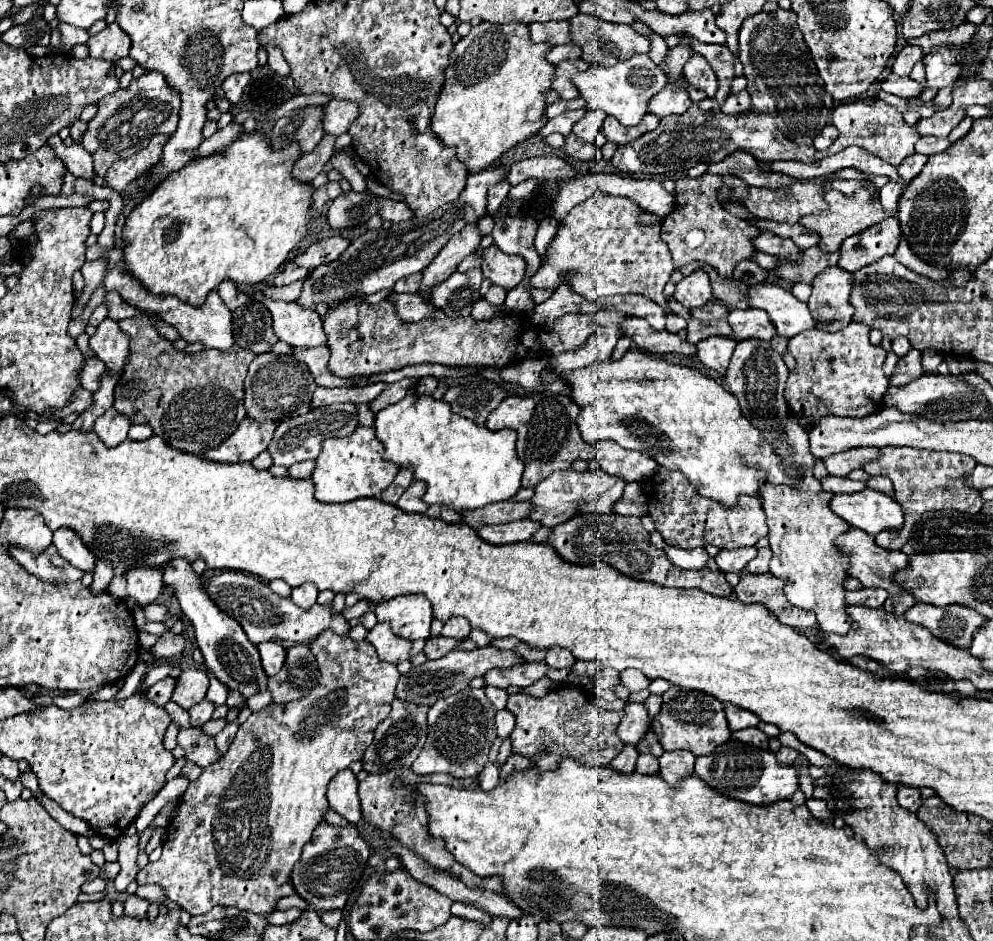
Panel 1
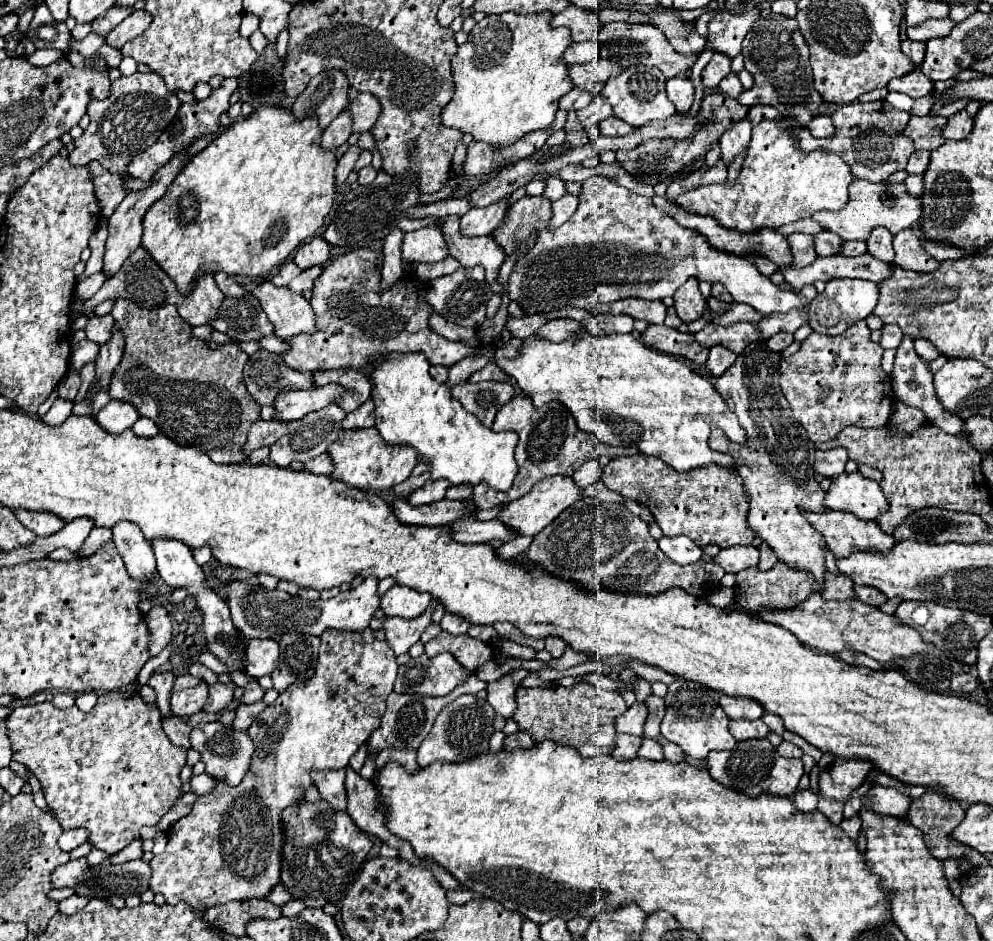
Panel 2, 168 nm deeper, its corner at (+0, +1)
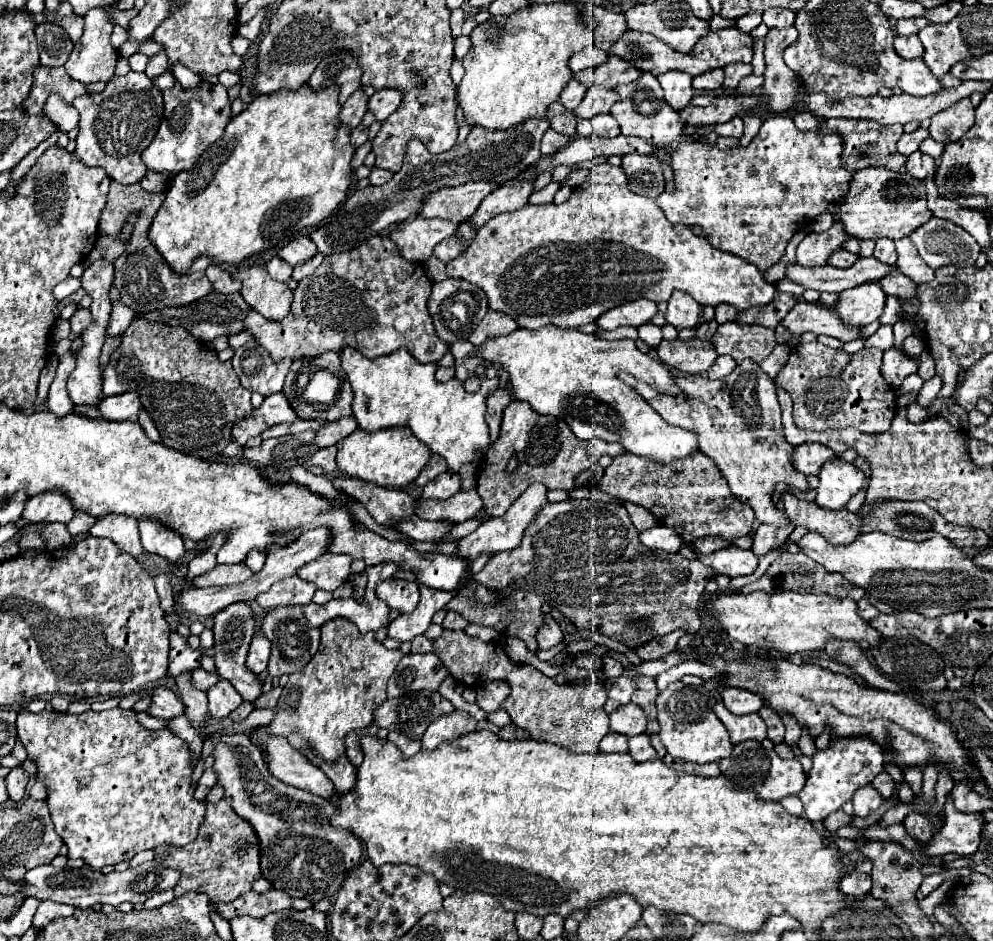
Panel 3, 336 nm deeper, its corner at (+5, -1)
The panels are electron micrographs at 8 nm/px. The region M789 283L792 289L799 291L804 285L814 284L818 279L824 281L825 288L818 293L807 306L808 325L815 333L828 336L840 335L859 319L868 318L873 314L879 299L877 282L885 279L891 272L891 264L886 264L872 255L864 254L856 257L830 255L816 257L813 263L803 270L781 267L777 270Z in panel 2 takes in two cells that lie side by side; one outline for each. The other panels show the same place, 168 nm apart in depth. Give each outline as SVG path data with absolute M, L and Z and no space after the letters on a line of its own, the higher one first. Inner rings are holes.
M864 254L856 257L830 255L816 257L813 263L803 270L781 267L777 270L789 283L792 289L799 291L804 285L814 284L818 279L827 282L831 278L860 278L879 282L889 276L891 264L886 264L872 255Z
M831 278L825 283L822 293L818 293L807 306L808 325L815 333L828 336L840 335L859 319L873 314L879 299L877 282L860 278Z

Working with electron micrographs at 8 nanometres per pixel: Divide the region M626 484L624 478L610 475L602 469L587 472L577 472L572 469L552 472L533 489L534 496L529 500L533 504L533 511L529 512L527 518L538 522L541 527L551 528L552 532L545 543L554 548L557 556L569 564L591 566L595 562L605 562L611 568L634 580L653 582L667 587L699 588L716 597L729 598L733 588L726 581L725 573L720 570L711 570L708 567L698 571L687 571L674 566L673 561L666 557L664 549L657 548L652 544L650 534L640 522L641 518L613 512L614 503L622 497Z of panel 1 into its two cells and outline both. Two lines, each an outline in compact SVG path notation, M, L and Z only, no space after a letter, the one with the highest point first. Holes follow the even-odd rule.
M572 469L552 472L533 489L534 496L529 500L533 504L533 511L529 512L527 518L538 522L541 527L554 528L573 516L587 513L611 514L614 503L622 497L626 484L624 478L610 475L602 469L587 472Z
M590 513L573 516L570 520L551 528L546 544L554 548L558 557L569 564L591 566L595 562L605 562L624 576L646 582L653 582L667 587L699 588L716 597L729 598L733 588L726 581L725 573L708 567L698 571L687 571L674 566L668 560L664 549L657 548L651 542L650 534L641 524L641 518L630 515Z

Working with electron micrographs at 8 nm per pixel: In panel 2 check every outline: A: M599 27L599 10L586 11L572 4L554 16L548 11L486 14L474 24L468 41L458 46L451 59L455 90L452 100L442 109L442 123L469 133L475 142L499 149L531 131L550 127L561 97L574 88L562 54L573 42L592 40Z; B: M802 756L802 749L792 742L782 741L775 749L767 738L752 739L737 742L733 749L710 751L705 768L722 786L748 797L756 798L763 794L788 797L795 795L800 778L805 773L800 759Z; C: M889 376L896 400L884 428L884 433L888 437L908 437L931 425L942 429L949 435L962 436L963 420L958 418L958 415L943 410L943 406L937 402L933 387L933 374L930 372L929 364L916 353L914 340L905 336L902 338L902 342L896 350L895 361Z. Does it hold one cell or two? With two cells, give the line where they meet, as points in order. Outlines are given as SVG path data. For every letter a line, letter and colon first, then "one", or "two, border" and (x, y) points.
A: two, border (553, 16), (549, 23), (555, 27), (565, 27), (570, 32), (570, 37), (573, 41)
B: two, border (776, 749), (782, 756), (799, 758)
C: two, border (896, 399), (919, 408), (932, 424)

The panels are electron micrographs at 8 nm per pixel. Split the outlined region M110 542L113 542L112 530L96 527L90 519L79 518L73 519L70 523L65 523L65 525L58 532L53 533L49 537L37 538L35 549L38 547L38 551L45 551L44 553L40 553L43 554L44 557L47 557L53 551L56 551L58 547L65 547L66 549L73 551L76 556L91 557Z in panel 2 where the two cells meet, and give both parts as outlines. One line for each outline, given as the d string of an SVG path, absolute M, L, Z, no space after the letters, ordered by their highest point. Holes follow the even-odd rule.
M73 519L70 523L65 523L58 532L53 533L49 537L37 538L35 549L38 547L38 551L45 551L40 553L44 557L56 551L58 547L65 547L76 553L81 551L83 544L87 541L88 535L92 532L92 528L94 528L94 523L90 519Z
M94 526L92 532L90 532L90 535L87 537L87 541L83 544L81 551L77 551L75 555L80 557L91 557L110 542L113 542L112 530Z

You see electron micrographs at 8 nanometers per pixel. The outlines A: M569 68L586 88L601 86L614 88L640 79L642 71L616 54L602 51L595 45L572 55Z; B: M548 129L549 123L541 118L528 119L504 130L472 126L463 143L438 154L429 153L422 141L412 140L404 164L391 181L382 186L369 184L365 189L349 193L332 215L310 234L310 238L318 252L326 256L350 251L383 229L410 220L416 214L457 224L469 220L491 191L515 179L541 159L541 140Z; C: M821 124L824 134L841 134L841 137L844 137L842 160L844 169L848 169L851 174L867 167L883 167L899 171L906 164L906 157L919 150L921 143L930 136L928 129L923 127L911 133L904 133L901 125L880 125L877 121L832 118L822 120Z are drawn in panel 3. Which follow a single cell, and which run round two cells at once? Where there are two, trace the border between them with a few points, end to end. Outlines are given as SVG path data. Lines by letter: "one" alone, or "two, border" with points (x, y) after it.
A: two, border (610, 54), (608, 59), (599, 66), (574, 74)
B: two, border (499, 184), (477, 180), (437, 188), (421, 200), (418, 213)
C: two, border (903, 132), (896, 142), (896, 148), (905, 157)

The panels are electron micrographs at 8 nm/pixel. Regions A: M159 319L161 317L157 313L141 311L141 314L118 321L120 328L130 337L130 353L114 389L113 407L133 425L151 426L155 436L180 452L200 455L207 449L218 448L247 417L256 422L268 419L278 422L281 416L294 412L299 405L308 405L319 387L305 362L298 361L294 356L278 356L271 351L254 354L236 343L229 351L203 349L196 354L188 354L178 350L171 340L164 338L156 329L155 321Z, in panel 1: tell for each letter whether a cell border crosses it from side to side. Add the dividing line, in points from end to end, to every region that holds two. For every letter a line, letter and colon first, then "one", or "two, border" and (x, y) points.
A: two, border (257, 355), (247, 367), (243, 380), (243, 406), (247, 416)

